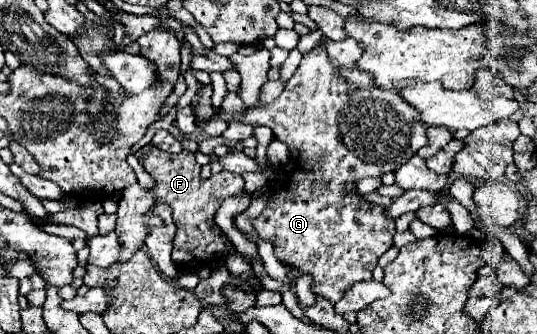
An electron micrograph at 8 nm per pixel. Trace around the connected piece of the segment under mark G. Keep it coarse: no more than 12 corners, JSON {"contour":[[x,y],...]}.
{"contour":[[322,44],[242,116],[288,146],[252,220],[336,304],[394,220],[356,182],[426,144],[392,90],[348,92]]}

